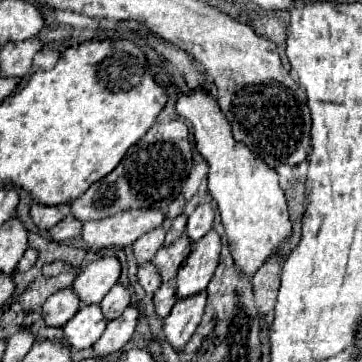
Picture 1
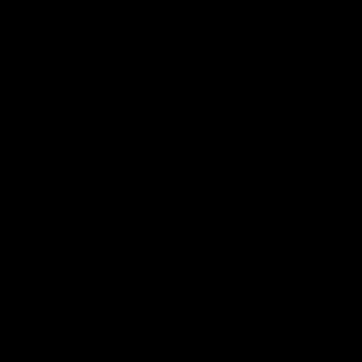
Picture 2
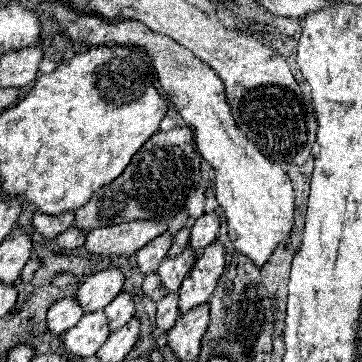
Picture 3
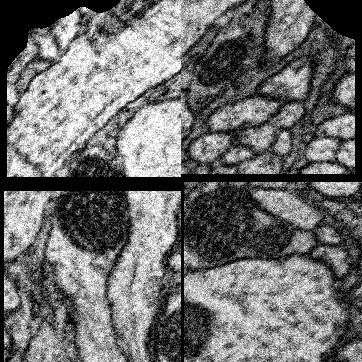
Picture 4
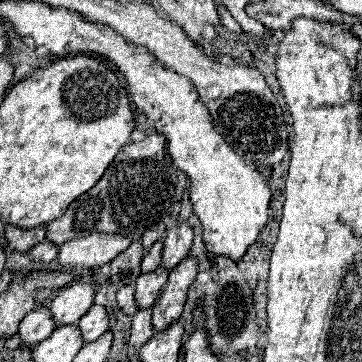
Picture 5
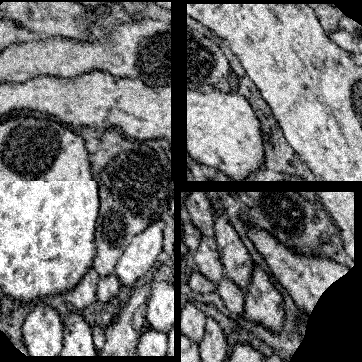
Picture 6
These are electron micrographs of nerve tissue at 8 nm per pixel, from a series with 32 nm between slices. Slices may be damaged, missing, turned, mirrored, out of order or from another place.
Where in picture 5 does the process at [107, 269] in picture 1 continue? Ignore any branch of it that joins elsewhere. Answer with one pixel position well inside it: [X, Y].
[68, 308]

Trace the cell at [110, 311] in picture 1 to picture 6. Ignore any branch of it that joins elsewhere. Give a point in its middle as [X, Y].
[193, 320]

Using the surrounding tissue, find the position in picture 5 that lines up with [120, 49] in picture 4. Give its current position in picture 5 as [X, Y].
[332, 253]

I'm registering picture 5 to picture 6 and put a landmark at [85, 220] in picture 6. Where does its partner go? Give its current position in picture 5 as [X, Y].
[70, 189]

